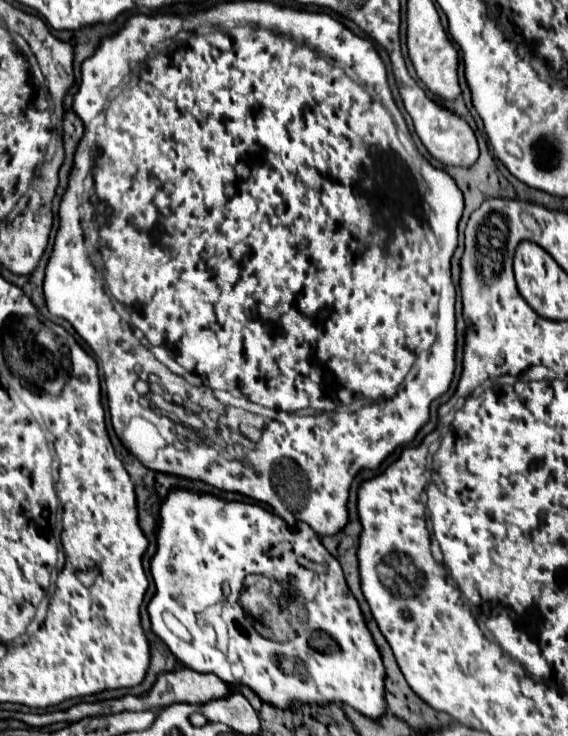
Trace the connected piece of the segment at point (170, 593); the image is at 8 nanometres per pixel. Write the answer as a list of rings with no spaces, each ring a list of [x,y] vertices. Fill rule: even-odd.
[[[171,488],[169,494],[163,498],[163,502],[161,502],[161,506],[159,506],[159,524],[157,524],[157,530],[155,530],[157,552],[155,552],[155,556],[151,558],[150,563],[151,574],[153,574],[155,588],[157,588],[153,600],[151,600],[149,606],[147,606],[147,612],[149,612],[149,616],[151,616],[151,630],[169,646],[169,650],[175,654],[175,658],[177,658],[183,666],[187,666],[187,668],[191,668],[191,670],[195,670],[195,672],[211,672],[211,674],[219,676],[219,678],[221,678],[225,684],[229,684],[229,686],[249,686],[261,700],[265,700],[265,702],[271,704],[273,708],[283,710],[283,708],[289,708],[293,702],[307,704],[307,706],[313,706],[313,708],[323,706],[323,704],[349,704],[351,708],[355,708],[355,710],[361,712],[363,716],[367,716],[367,718],[371,718],[371,720],[379,720],[379,718],[385,716],[385,712],[387,712],[387,700],[385,700],[385,666],[383,666],[379,648],[377,648],[377,644],[375,644],[375,640],[373,640],[373,636],[371,636],[371,630],[369,630],[367,624],[365,624],[365,618],[363,618],[363,612],[361,612],[361,608],[359,608],[359,602],[355,600],[355,596],[351,594],[351,590],[349,590],[349,586],[347,586],[347,582],[345,582],[343,568],[341,568],[339,560],[337,560],[335,556],[331,556],[331,554],[325,550],[325,546],[321,544],[319,536],[313,532],[313,528],[309,528],[309,524],[297,522],[295,526],[297,526],[297,530],[291,530],[289,524],[287,524],[281,516],[277,516],[277,514],[271,512],[271,510],[265,510],[265,508],[259,506],[259,504],[245,504],[245,502],[239,502],[239,500],[223,500],[223,498],[215,496],[215,494],[195,492],[195,490],[187,490],[187,488]],[[281,542],[287,542],[291,548],[275,548],[275,546],[281,544]],[[247,574],[263,574],[263,576],[275,578],[275,580],[283,580],[283,582],[293,584],[293,586],[301,592],[301,596],[305,598],[307,614],[309,614],[307,626],[305,626],[305,630],[303,630],[301,634],[297,634],[293,640],[287,640],[287,642],[275,642],[275,640],[263,638],[263,636],[251,626],[251,622],[247,620],[247,616],[245,616],[245,612],[243,612],[243,608],[241,608],[241,604],[239,604],[239,594],[241,594],[243,580],[245,580]],[[211,606],[213,606],[213,608],[221,608],[221,620],[223,620],[223,624],[227,626],[227,634],[221,636],[221,638],[219,638],[217,630],[215,630],[211,624],[199,626],[199,622],[197,622],[197,614],[201,614],[203,610],[207,610],[207,608],[211,608]],[[163,610],[171,610],[171,612],[189,628],[191,638],[193,638],[191,642],[179,640],[179,638],[165,626],[165,622],[163,622],[163,618],[161,618]]]

